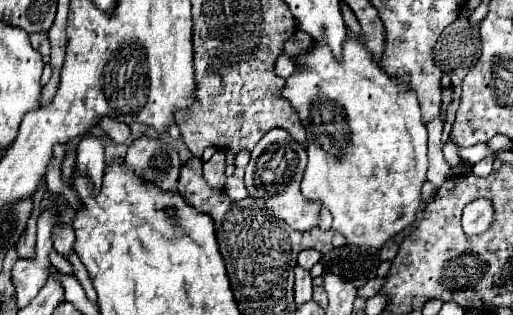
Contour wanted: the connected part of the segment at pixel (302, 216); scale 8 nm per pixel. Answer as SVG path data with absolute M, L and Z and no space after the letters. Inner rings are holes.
M273 128L269 130L253 148L251 160L245 168L245 186L249 196L265 202L265 206L281 220L285 220L293 230L309 230L319 222L319 204L311 204L301 194L301 178L307 164L305 146L295 142L285 130Z

